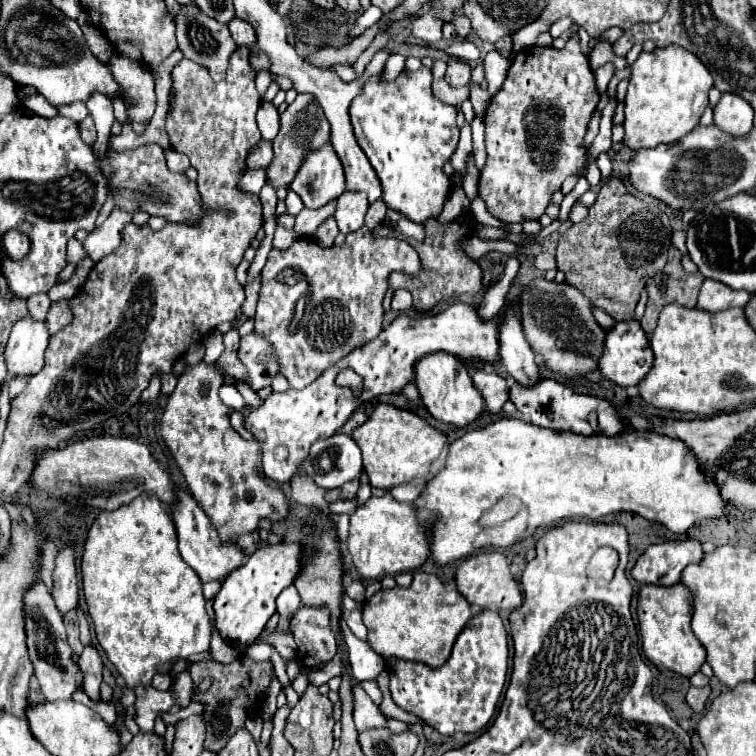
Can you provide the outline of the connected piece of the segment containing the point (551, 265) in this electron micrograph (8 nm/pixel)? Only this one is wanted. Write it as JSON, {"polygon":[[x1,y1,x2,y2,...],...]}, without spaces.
{"polygon":[[538,253,538,255,534,255,534,267,536,267,536,269,542,269,542,271,556,269,554,255,550,255,550,253]]}

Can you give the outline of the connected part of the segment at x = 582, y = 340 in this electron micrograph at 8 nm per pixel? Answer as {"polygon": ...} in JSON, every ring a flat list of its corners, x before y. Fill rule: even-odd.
{"polygon":[[536,279,536,285,524,287,522,329,534,353,540,353,546,361,550,361,550,369,560,371,562,377,592,373,604,349,606,331,592,317,590,299,568,283]]}

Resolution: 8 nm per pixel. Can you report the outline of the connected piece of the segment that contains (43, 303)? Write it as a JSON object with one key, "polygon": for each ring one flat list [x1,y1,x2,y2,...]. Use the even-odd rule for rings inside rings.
{"polygon":[[46,293,34,295,28,299,28,309,30,309,30,317,36,317,36,321,44,321,46,313,50,309,50,299]]}

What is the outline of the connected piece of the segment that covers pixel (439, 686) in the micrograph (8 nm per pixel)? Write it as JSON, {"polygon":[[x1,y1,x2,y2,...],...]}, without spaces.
{"polygon":[[484,609,474,615,464,631,458,635,450,659,438,667,430,669,424,663,398,661,388,669,390,673,390,695,392,701,432,725,442,735,454,733,476,733,494,715,496,703,506,683,508,671,508,641,506,629,496,611]]}

